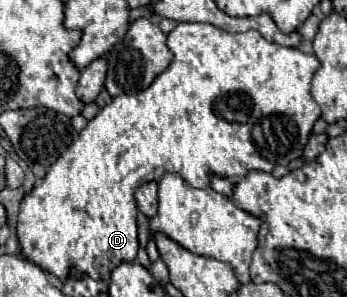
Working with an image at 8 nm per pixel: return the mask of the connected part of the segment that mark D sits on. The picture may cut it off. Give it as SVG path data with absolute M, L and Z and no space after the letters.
M178 23L176 29L168 33L166 45L174 53L170 67L164 73L160 73L148 89L144 89L136 95L118 95L112 99L110 105L100 109L100 113L92 121L88 121L88 125L84 127L80 137L68 147L68 151L64 151L64 155L60 155L60 159L56 159L56 163L48 169L40 187L34 187L28 193L28 197L22 199L20 215L18 215L18 241L22 247L22 255L28 261L40 265L42 269L54 273L62 281L68 277L68 267L72 267L72 265L78 271L88 273L92 279L110 279L110 273L114 267L136 259L136 253L138 253L138 225L136 225L138 209L134 205L134 191L142 183L158 181L168 171L168 173L180 173L192 187L204 189L210 185L210 181L214 177L226 177L226 179L238 181L238 179L246 177L250 171L270 173L276 165L288 165L292 159L298 159L302 155L304 145L308 143L310 129L312 129L314 121L320 117L320 107L312 101L312 95L310 95L312 75L320 65L312 53L304 53L296 47L282 47L278 43L266 41L258 31L228 33L228 31L222 31L222 29L218 29L214 25L206 25L206 23Z

